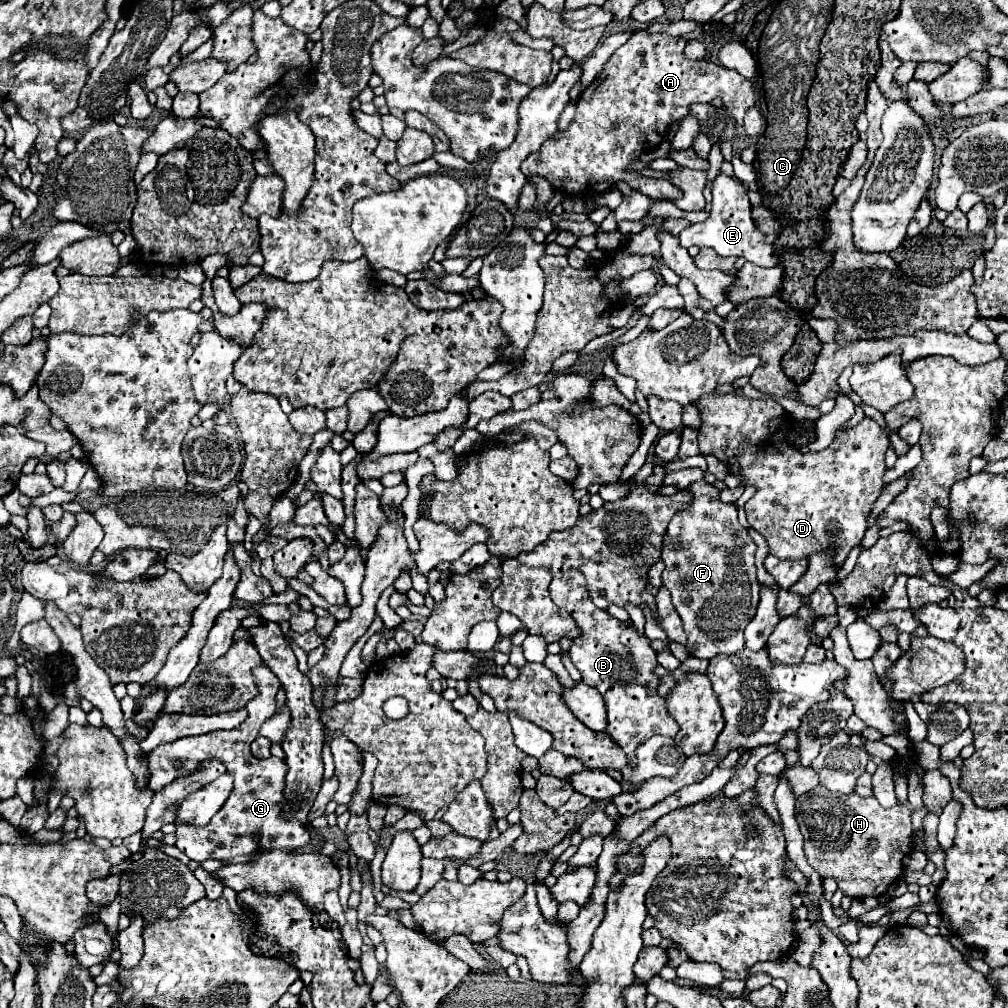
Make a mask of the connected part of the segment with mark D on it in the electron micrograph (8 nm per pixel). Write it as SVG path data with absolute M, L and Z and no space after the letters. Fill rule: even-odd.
M704 394L694 402L700 412L700 428L698 428L698 444L700 452L708 452L716 456L720 462L728 466L730 474L742 478L742 486L756 488L754 496L746 502L744 512L754 530L758 530L768 546L770 554L786 560L808 558L814 552L828 552L834 548L834 564L844 564L850 550L858 546L868 528L866 516L870 512L872 502L882 492L882 476L886 472L884 452L888 448L888 436L884 430L872 420L864 418L854 428L838 428L832 444L820 452L802 452L802 446L788 442L788 434L794 424L786 418L784 408L770 396L748 398L742 394Z

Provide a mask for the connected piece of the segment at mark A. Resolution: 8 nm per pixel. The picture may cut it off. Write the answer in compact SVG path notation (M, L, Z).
M636 32L624 46L620 46L610 60L604 64L602 74L580 94L580 100L576 102L576 116L570 122L568 130L556 132L552 138L548 138L536 154L530 154L522 162L522 170L526 176L540 174L544 176L554 190L578 196L582 200L592 200L598 194L608 192L614 188L618 180L624 180L630 184L630 188L644 192L652 198L680 198L682 192L670 184L668 180L654 180L654 178L644 178L638 176L636 172L626 172L626 166L636 162L642 152L648 148L656 148L666 136L668 126L684 118L688 114L688 106L692 102L710 102L714 98L722 98L726 110L738 120L736 124L743 126L746 108L754 106L754 88L752 82L742 78L740 74L732 74L728 68L722 68L714 62L704 62L704 60L688 60L682 52L682 38L672 38L668 34L652 34L652 32Z

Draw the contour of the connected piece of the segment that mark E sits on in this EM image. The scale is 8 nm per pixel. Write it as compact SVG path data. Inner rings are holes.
M720 174L712 182L712 210L710 218L702 224L692 224L680 234L680 244L684 248L698 246L698 248L712 248L720 256L744 256L748 262L772 268L778 264L778 254L774 252L774 246L766 244L764 234L752 224L752 206L747 196L746 188L740 182Z

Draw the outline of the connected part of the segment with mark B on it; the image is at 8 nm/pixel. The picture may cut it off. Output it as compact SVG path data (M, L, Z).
M566 570L558 574L550 582L550 598L560 610L566 610L582 630L582 636L572 640L572 648L568 652L570 660L582 674L584 684L596 688L604 696L608 708L608 736L624 750L628 764L634 768L636 748L640 744L656 734L674 738L678 732L676 720L668 718L666 700L656 692L660 682L658 676L652 674L658 666L656 652L650 648L650 640L646 636L638 636L632 626L612 618L608 612L598 610L592 604L580 570Z

